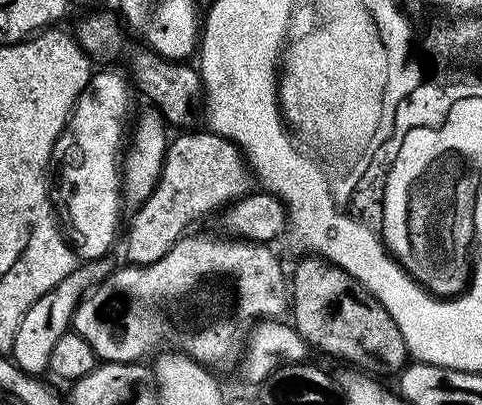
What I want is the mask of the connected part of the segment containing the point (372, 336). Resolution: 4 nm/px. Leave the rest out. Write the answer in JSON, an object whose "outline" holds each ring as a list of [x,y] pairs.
{"outline":[[[303,255],[299,262],[295,265],[295,274],[290,274],[290,289],[289,289],[289,321],[294,325],[295,329],[301,335],[301,339],[305,339],[307,344],[311,346],[312,350],[323,353],[329,353],[333,357],[341,357],[345,361],[353,361],[354,366],[378,373],[391,373],[391,375],[398,374],[399,370],[404,365],[408,364],[409,354],[405,347],[405,338],[401,336],[401,331],[397,327],[397,323],[393,323],[393,315],[389,315],[389,311],[385,311],[385,307],[381,307],[381,303],[369,291],[365,291],[365,287],[361,287],[361,283],[357,279],[353,279],[353,275],[346,273],[341,267],[337,267],[331,261],[326,261],[323,257],[318,255]]]}

